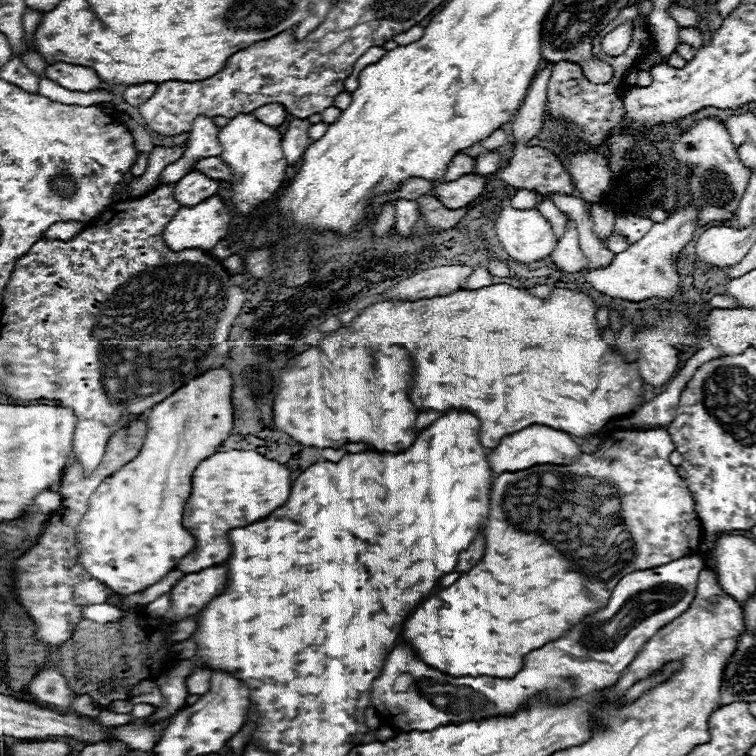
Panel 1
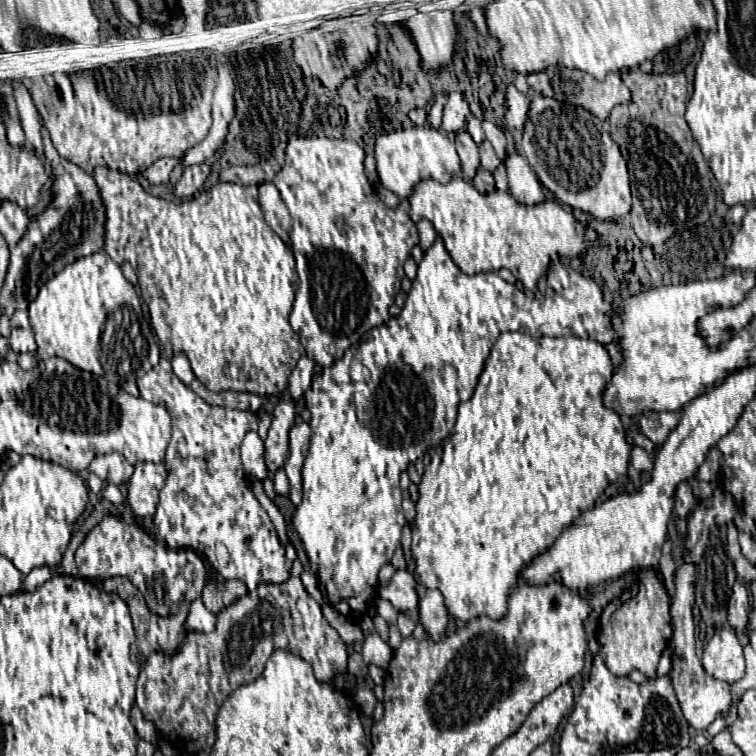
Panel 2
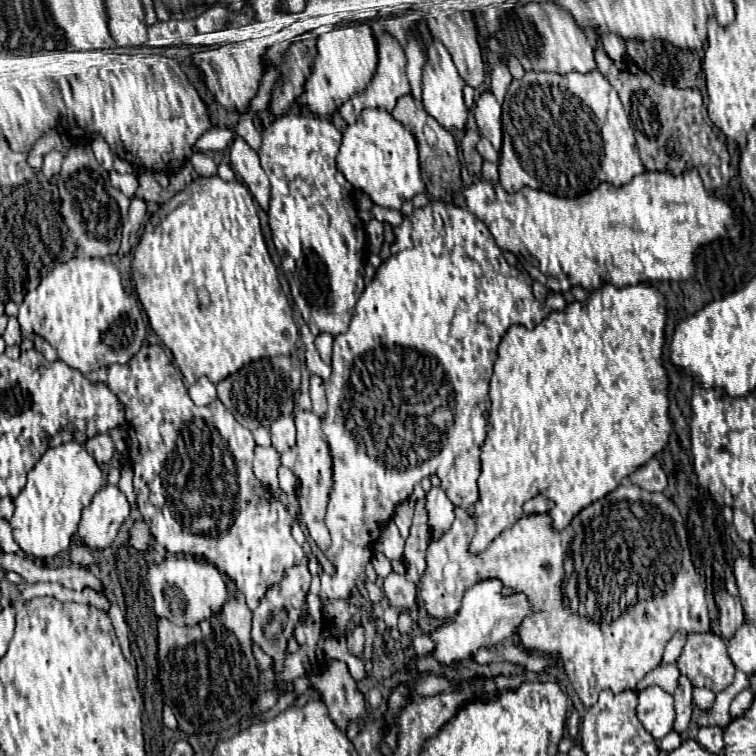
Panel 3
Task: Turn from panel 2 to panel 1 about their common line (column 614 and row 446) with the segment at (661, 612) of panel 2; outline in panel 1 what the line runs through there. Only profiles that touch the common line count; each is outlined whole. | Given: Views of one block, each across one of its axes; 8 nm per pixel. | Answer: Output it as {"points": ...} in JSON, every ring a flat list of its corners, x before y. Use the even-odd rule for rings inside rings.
{"points":[[656,426,656,428,646,428,646,430,626,430,626,436,620,440,614,440,606,450,598,450,592,454,582,454,578,456,572,464,538,464,528,470,518,470,518,472,504,472,492,480,490,486,490,512,488,512,488,522,486,522,486,552,484,558,466,574,462,574,452,586,442,588,436,592,438,600,426,598,412,616,406,618,402,638,410,644,414,654,428,666,440,670,442,674,450,676,490,676,490,678,512,678,520,668,522,660,528,652,542,648,544,644,558,640,564,636,572,626,580,624,584,616,594,614,596,610,604,608,614,586,630,572,634,570,648,570,656,568,662,564,668,564,672,560,678,560,682,556,694,554,700,548,700,538,702,538,702,522,698,514,694,512,694,502,690,498,690,490,686,482,676,474,676,468,668,462,670,452,674,452,674,442,670,434]]}

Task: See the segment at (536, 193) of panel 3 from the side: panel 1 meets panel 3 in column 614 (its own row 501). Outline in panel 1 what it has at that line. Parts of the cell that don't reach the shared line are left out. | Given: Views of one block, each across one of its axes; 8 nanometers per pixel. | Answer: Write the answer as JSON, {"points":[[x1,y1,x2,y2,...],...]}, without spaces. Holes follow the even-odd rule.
{"points":[[228,450,228,452,218,452,210,458,206,458,194,472,192,492,190,492,190,498,184,506,184,526,196,538,196,548,190,554,186,554,186,558,182,558,182,562,178,564,178,570,188,574,188,572,200,572,204,568,222,564,230,554,230,544,226,538,228,530,262,520,268,514,272,514,276,508,284,506,288,500,288,494,290,494,290,486,292,486,290,470,286,466,274,462,274,460,264,458,258,452]]}

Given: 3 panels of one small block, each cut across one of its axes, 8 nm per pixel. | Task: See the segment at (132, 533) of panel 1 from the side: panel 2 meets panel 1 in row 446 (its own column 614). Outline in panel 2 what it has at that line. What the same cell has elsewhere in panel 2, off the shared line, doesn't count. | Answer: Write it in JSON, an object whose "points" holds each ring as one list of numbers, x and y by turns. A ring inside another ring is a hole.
{"points":[[592,116,592,122,596,124,602,142,604,142,604,166,602,166,602,174,600,174,600,182,594,188,586,188,582,192,570,192,566,188,562,188,562,202,582,210,586,214,592,214,598,220,612,220,612,218,624,218,630,212,630,178,628,178,628,168,626,168,626,160,620,154,618,144,610,138,610,134,604,130,604,122,596,116]]}

